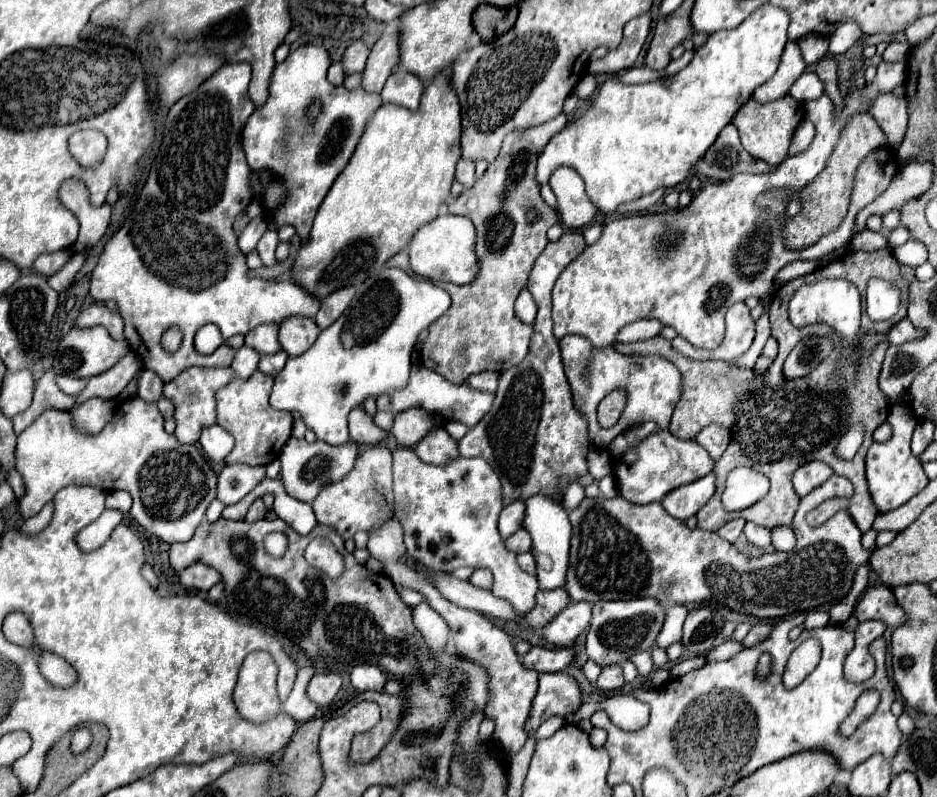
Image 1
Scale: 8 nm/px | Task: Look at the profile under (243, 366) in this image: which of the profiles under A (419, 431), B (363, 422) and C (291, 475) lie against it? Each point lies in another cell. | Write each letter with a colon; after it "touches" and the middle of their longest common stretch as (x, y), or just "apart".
A: apart
B: apart
C: apart

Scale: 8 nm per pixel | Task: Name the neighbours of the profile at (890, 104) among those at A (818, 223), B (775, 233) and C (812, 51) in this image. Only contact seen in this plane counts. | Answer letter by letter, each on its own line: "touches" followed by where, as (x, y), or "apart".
A: touches (872, 117)
B: touches (877, 97)
C: apart

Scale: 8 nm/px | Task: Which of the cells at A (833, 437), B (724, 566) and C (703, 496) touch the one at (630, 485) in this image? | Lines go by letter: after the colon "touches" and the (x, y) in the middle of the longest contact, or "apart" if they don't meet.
A: touches (679, 437)
B: touches (635, 503)
C: touches (686, 484)

